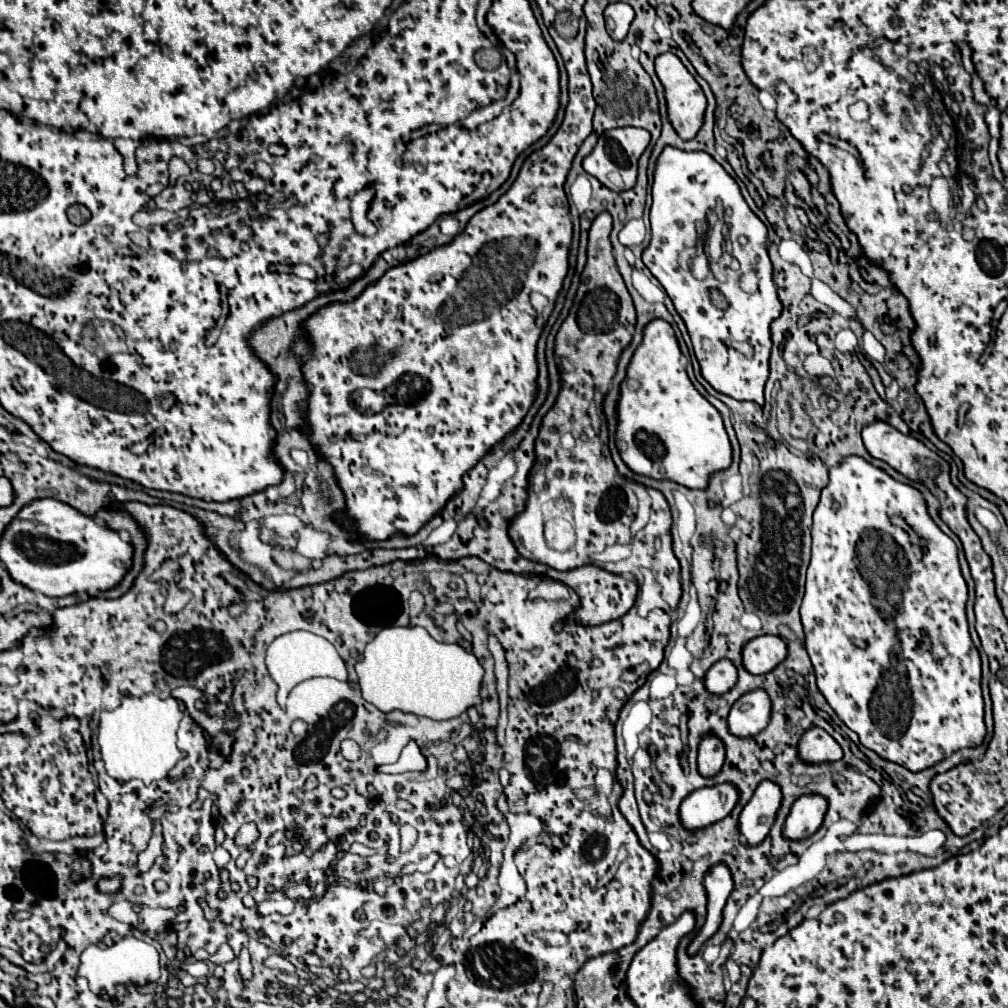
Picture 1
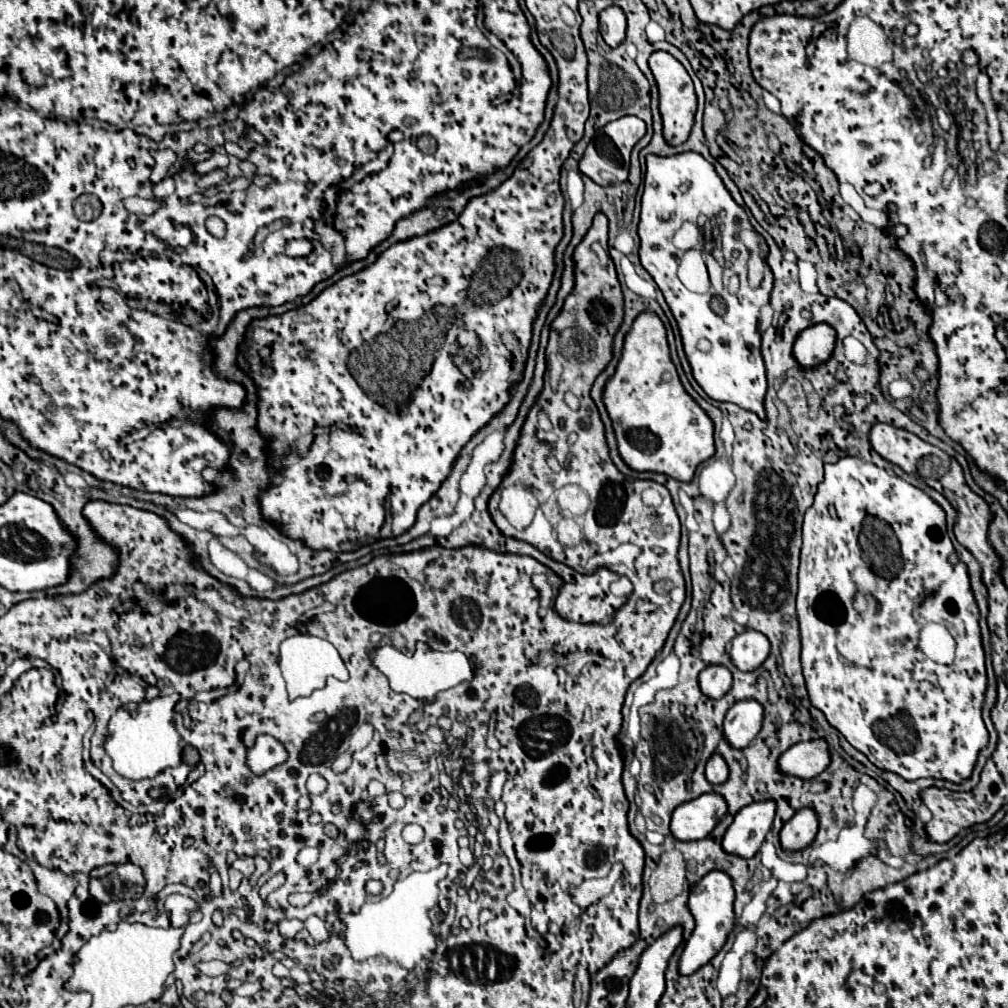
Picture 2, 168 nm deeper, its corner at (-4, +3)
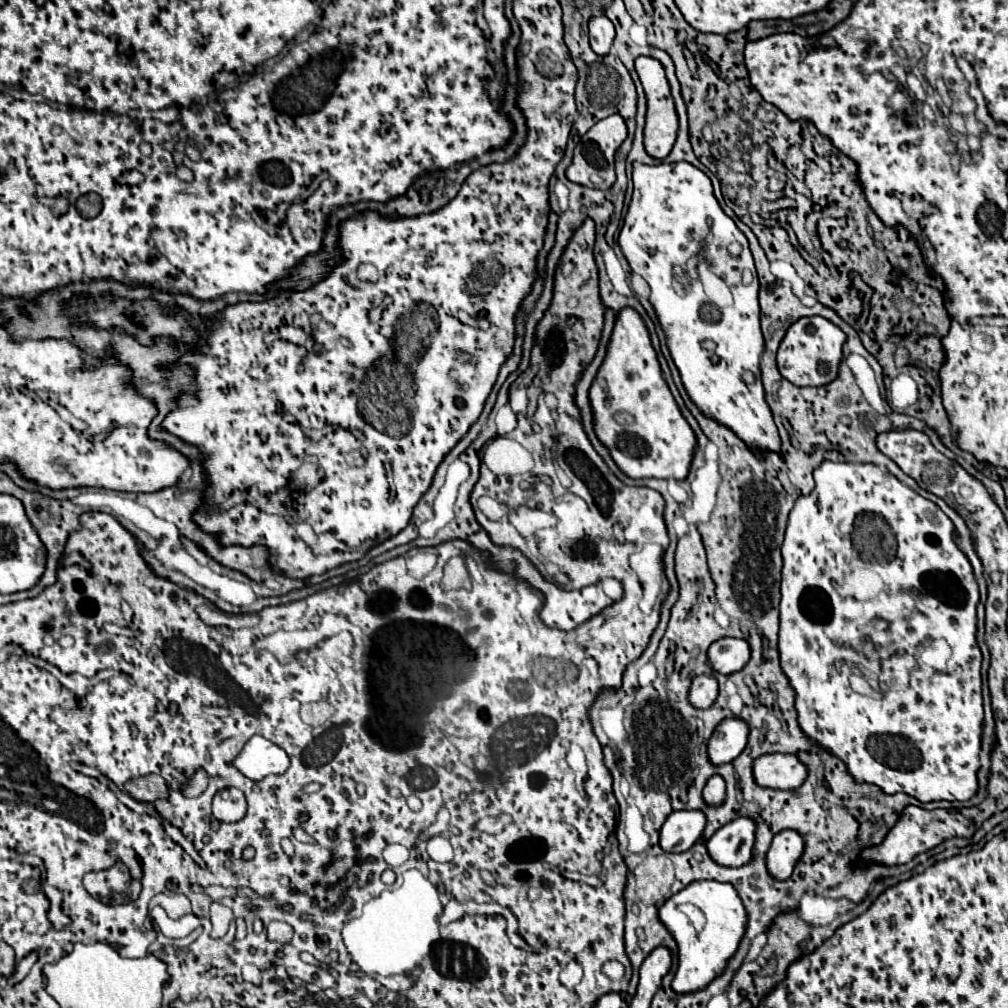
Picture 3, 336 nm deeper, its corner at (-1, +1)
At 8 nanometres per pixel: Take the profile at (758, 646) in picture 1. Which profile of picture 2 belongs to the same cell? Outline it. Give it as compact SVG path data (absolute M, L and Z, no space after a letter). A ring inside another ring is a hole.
M749 629L731 641L729 657L737 669L753 671L767 659L769 649L771 649L771 645L769 645L767 637L763 633Z

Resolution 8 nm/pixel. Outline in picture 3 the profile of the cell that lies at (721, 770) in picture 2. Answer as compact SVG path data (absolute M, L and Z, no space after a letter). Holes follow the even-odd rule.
M712 775L706 781L706 785L704 785L702 797L704 797L704 801L708 805L720 805L724 801L724 797L726 797L726 783L724 783L724 779L720 775Z

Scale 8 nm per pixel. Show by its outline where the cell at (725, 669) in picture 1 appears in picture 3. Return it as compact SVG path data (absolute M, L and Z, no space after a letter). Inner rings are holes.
M698 675L692 679L692 687L690 687L690 703L698 709L706 709L710 707L716 697L718 697L718 681L712 675Z

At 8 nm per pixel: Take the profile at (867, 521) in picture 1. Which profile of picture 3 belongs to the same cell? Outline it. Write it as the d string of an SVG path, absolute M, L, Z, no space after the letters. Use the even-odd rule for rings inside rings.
M824 461L816 471L814 471L814 481L816 481L816 487L814 487L814 491L810 493L810 495L804 495L804 497L798 497L798 501L796 501L796 505L794 505L794 509L792 509L792 513L790 513L790 519L788 519L788 529L786 529L786 537L784 537L784 545L782 545L782 557L784 557L784 569L782 569L782 601L780 601L780 643L778 643L778 649L780 649L780 661L782 661L782 671L788 675L788 679L790 679L790 683L792 683L792 687L794 687L794 691L796 691L796 711L798 711L798 721L800 721L800 727L802 727L802 731L808 735L808 737L812 737L812 739L816 739L820 745L824 745L828 751L832 751L834 755L838 755L844 763L846 763L846 767L848 767L848 773L856 779L856 781L866 781L866 783L874 783L874 785L878 785L884 793L898 793L898 791L904 791L904 793L908 793L908 795L912 795L912 797L916 797L916 799L920 799L922 803L926 803L926 801L936 801L936 799L948 799L948 801L968 801L974 793L976 793L976 789L978 789L978 781L976 781L976 771L978 771L978 767L980 767L980 735L982 735L983 729L983 718L984 718L984 709L983 709L983 698L982 698L982 677L981 677L981 663L982 663L982 653L980 651L980 647L978 646L978 641L976 641L976 605L978 605L978 583L976 583L976 579L974 579L974 573L972 573L972 565L970 565L970 561L968 561L968 557L958 549L958 545L954 543L954 539L952 539L952 531L954 531L954 525L952 525L952 521L948 519L948 515L946 513L942 513L942 509L936 505L936 503L932 503L932 501L928 501L928 499L924 499L922 495L918 495L916 491L912 491L910 487L906 487L906 485L902 485L896 477L886 477L876 465L872 465L872 463L832 463L832 461ZM844 573L850 573L846 579L844 579L844 585L842 585L842 595L848 595L848 593L852 593L852 595L856 595L858 599L854 599L854 597L842 597L840 595L840 579L844 577ZM848 583L858 583L858 585L864 585L864 589L860 589L858 587L858 591L856 589L852 589L850 591L850 587L848 587L848 591L846 591L846 585ZM932 637L942 637L942 639L946 639L948 643L950 643L950 647L952 647L952 655L950 655L950 659L948 659L948 667L946 667L946 671L936 671L936 669L932 669L930 665L926 665L926 663L922 663L922 661L918 661L918 653L920 653L920 647L922 647L922 643L926 641L926 639L932 639ZM842 647L850 647L850 649L854 649L856 653L866 653L866 669L870 671L870 673L874 673L876 677L878 677L878 689L876 689L876 693L880 693L882 697L880 699L874 699L874 697L868 697L868 695L860 695L860 693L856 693L856 691L852 691L852 687L850 687L850 681L848 681L848 677L854 673L854 663L848 663L846 659L842 659L840 661L840 655L844 655L842 651Z

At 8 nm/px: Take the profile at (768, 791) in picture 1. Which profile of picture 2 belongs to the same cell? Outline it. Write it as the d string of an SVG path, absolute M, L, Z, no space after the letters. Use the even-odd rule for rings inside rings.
M761 801L743 807L723 835L721 841L723 851L729 855L751 859L759 851L767 833L771 831L773 817L775 817L773 801Z

